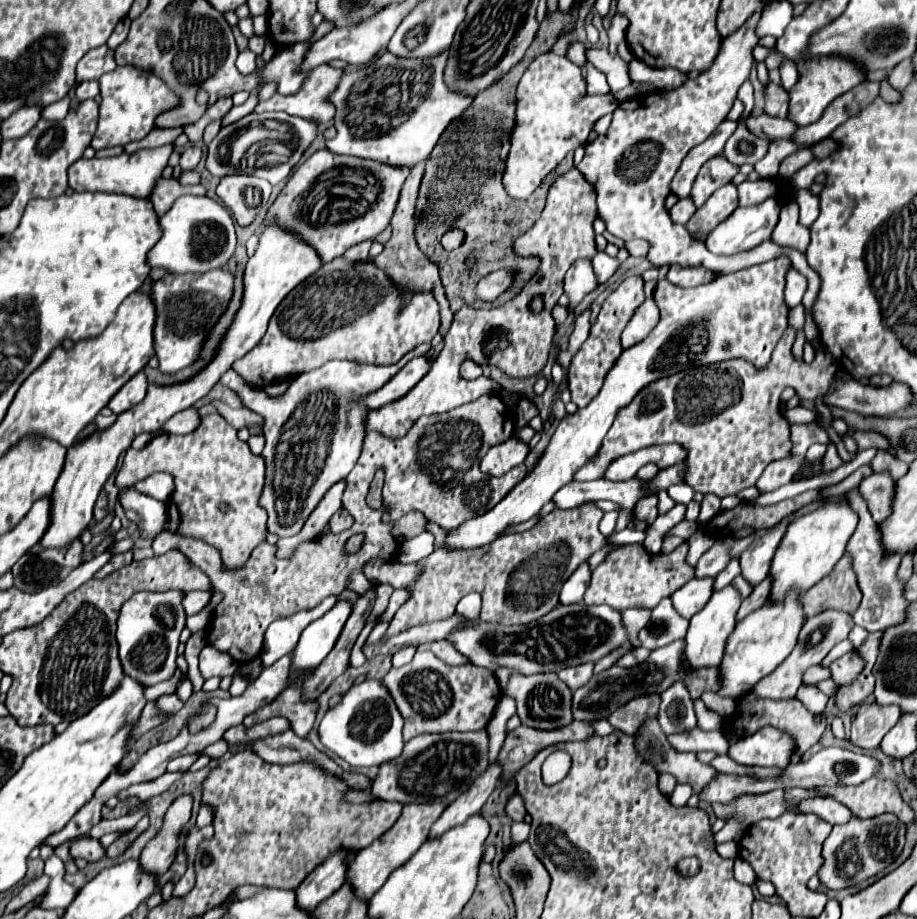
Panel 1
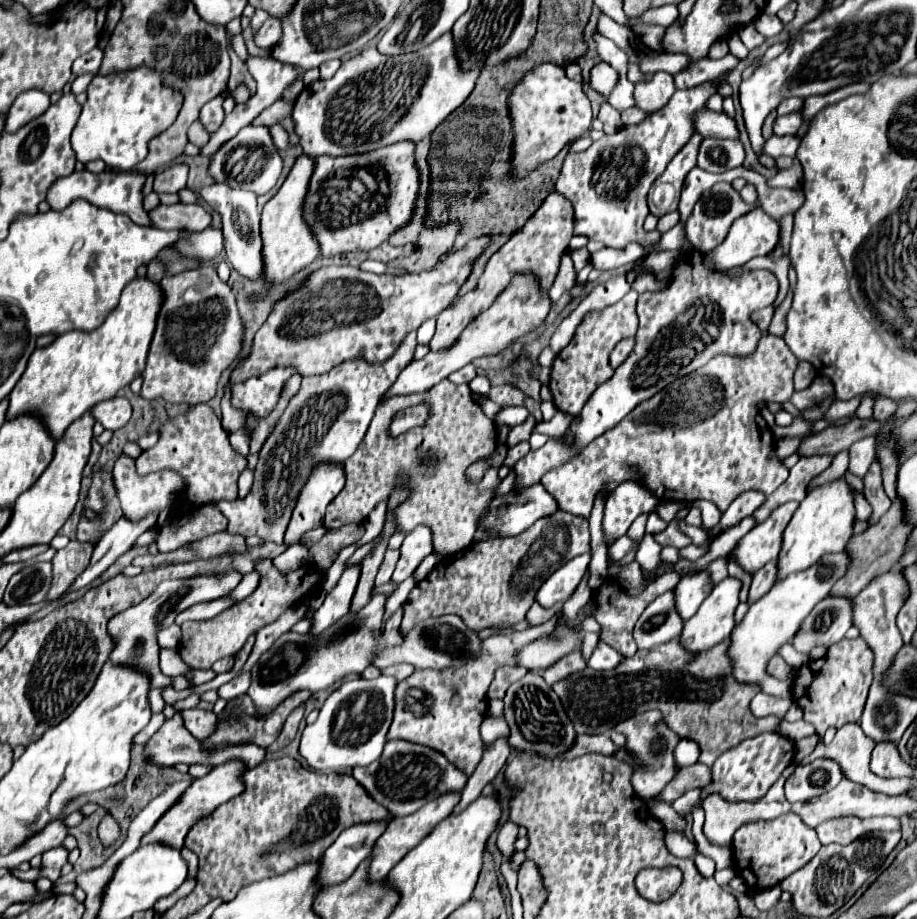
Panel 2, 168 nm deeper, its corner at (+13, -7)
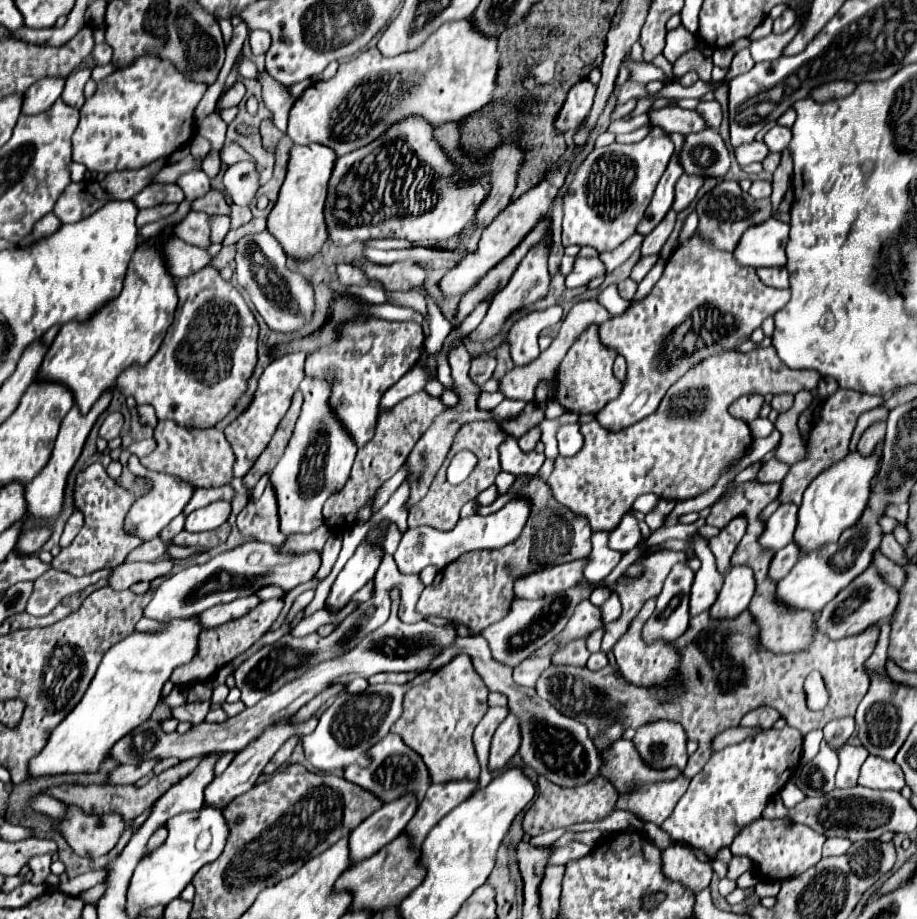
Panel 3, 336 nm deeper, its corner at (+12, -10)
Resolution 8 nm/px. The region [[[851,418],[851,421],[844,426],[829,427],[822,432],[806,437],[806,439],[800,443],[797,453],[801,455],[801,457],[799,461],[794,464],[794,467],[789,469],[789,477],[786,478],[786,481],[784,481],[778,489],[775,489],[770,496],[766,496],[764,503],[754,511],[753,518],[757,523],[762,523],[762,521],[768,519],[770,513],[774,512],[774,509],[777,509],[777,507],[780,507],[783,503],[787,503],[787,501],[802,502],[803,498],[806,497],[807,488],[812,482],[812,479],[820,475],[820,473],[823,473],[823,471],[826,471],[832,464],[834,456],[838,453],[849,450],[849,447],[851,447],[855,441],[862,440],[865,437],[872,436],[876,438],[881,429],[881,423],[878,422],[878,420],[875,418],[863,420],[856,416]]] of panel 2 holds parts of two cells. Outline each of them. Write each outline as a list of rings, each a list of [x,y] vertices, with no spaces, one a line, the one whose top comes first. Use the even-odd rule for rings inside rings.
[[[851,417],[851,421],[844,426],[834,426],[806,437],[798,447],[798,455],[810,457],[818,455],[834,455],[844,450],[849,450],[855,441],[865,437],[876,438],[881,423],[875,418],[863,420],[859,417]]]
[[[834,455],[800,457],[794,467],[789,469],[789,477],[786,478],[786,481],[778,489],[775,489],[770,496],[766,496],[764,503],[754,511],[754,520],[757,523],[762,523],[768,519],[774,509],[783,503],[787,503],[787,501],[802,502],[803,498],[806,497],[807,488],[812,479],[826,471],[833,459]]]

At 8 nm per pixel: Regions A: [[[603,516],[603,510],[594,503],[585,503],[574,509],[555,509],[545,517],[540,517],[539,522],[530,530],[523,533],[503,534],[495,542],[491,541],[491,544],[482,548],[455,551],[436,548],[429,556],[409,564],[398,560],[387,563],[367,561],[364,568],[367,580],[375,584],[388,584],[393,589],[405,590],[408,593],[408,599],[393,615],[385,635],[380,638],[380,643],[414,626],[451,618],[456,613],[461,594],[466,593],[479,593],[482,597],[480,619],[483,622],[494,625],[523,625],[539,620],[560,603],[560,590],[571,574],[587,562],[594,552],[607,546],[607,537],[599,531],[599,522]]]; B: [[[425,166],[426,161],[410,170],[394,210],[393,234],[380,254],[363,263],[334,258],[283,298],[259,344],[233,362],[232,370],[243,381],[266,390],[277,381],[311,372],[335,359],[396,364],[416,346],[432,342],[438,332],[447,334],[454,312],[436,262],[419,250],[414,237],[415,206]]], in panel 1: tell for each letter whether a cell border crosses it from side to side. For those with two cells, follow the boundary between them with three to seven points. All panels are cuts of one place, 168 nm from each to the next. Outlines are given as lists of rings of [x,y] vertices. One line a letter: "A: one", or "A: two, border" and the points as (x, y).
A: one
B: two, border (363, 262), (373, 263), (377, 266), (405, 295), (429, 292), (439, 308), (438, 331)

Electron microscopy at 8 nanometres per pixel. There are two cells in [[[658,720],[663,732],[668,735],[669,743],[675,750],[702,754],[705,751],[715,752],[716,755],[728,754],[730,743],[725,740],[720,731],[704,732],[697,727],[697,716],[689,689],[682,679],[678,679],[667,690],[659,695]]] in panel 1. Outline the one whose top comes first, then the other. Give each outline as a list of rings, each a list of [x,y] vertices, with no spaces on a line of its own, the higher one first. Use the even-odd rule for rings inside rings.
[[[682,679],[660,693],[659,701],[658,720],[665,734],[682,734],[697,727],[694,704]]]
[[[701,728],[682,734],[668,735],[669,743],[675,750],[702,754],[705,751],[715,752],[716,755],[728,754],[730,743],[725,740],[720,731],[704,732]]]

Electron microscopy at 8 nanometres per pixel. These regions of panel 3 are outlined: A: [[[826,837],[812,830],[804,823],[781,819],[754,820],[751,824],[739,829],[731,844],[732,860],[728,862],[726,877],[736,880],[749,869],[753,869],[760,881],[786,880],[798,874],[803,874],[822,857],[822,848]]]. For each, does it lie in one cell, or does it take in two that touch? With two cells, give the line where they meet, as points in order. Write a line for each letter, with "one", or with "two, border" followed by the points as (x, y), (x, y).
A: two, border (734, 856), (746, 855), (750, 859), (752, 868)

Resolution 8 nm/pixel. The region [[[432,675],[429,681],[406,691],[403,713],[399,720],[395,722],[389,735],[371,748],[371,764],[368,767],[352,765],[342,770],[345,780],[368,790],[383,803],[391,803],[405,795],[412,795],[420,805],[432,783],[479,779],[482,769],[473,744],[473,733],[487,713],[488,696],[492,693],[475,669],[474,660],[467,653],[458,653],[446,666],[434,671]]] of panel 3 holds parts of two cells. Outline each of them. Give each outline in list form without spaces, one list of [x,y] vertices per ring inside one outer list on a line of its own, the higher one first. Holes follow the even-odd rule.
[[[458,653],[446,666],[434,671],[429,681],[410,687],[404,696],[403,713],[390,730],[395,733],[408,748],[412,748],[423,758],[423,763],[430,769],[432,783],[446,783],[455,780],[479,779],[482,771],[473,744],[473,733],[479,721],[488,709],[488,696],[492,693],[477,669],[474,660],[467,653]]]
[[[389,733],[371,748],[370,756],[371,764],[368,767],[352,765],[342,770],[345,780],[368,790],[383,803],[391,803],[405,795],[412,795],[418,805],[423,803],[432,780],[430,769],[423,763],[423,758],[418,752],[408,748],[403,739],[395,733]]]

